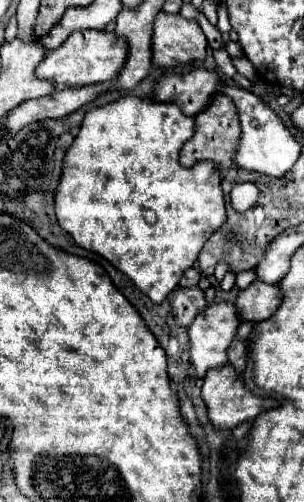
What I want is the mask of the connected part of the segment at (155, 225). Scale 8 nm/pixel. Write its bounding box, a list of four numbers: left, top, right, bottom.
[55,96,227,304]

